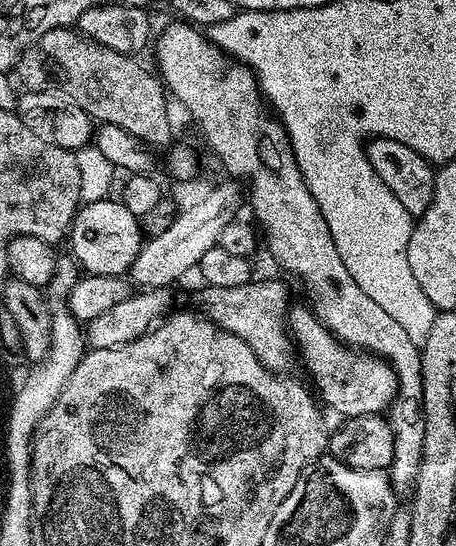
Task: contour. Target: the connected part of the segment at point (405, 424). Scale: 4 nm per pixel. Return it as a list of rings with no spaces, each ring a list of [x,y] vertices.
[[[175,23],[154,40],[158,74],[175,103],[177,100],[200,123],[209,150],[220,159],[227,175],[246,185],[246,200],[252,203],[255,223],[258,228],[260,223],[259,231],[263,243],[268,243],[269,254],[304,283],[307,303],[325,328],[349,348],[371,352],[388,361],[396,371],[398,390],[386,412],[394,436],[390,475],[397,493],[407,493],[416,483],[426,438],[420,348],[410,342],[406,330],[374,298],[362,294],[362,286],[342,266],[338,246],[330,238],[330,226],[326,226],[326,218],[322,218],[318,202],[314,202],[314,194],[310,194],[298,170],[288,132],[275,115],[264,116],[266,101],[260,95],[256,75],[244,64],[233,62],[197,25]]]

